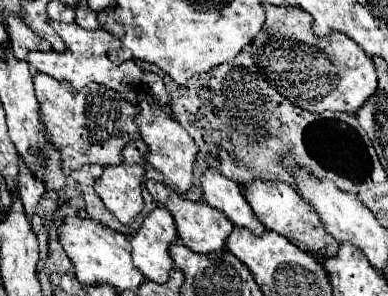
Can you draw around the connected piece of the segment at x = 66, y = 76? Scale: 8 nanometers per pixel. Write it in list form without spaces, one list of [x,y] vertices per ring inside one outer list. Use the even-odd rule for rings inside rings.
[[[50,22],[50,24],[58,32],[58,36],[66,42],[68,52],[66,54],[30,52],[26,60],[32,62],[32,66],[38,72],[48,74],[48,76],[52,76],[60,82],[68,82],[76,90],[82,90],[88,84],[100,84],[100,86],[106,86],[110,90],[116,90],[130,104],[136,104],[136,88],[142,82],[144,70],[140,66],[136,66],[134,60],[128,60],[128,62],[122,62],[122,64],[116,64],[116,62],[110,60],[108,52],[120,48],[120,40],[116,36],[112,36],[106,30],[84,30],[78,24],[62,24],[62,22]]]

